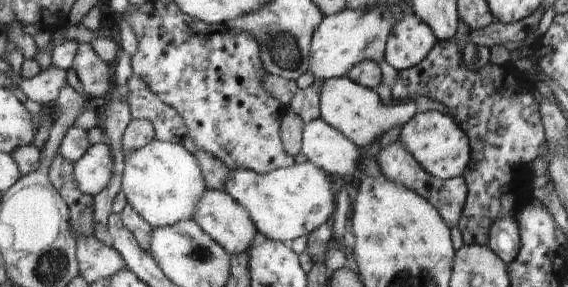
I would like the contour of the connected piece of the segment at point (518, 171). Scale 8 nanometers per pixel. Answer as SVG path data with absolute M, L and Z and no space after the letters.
M438 41L437 46L430 52L425 60L417 67L395 72L399 74L396 84L392 86L392 99L394 102L415 100L416 96L430 97L442 106L448 108L448 114L470 132L470 144L474 144L474 164L469 164L470 172L466 172L464 181L468 182L468 199L465 202L464 214L457 224L464 244L489 243L489 229L494 220L504 216L520 216L520 212L535 199L531 191L531 178L528 168L534 168L538 160L542 160L549 152L546 141L545 125L542 124L542 100L538 100L538 92L534 92L532 80L522 76L515 66L508 63L488 63L476 72L462 63L462 51L454 41Z

